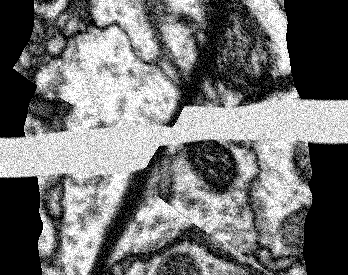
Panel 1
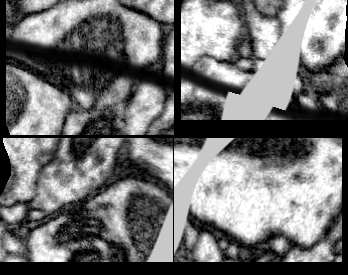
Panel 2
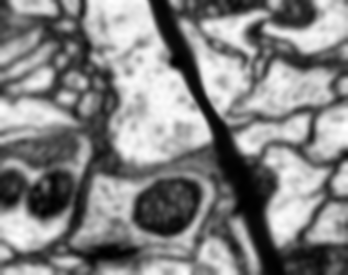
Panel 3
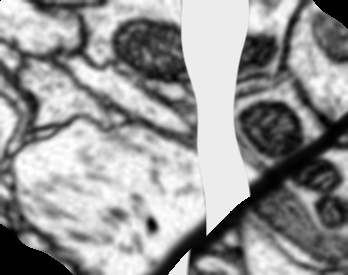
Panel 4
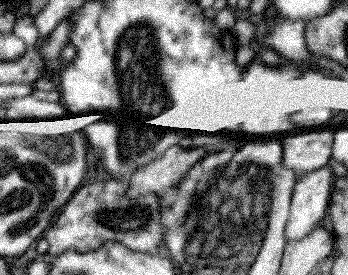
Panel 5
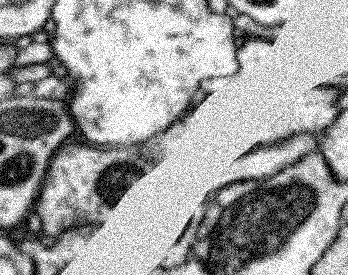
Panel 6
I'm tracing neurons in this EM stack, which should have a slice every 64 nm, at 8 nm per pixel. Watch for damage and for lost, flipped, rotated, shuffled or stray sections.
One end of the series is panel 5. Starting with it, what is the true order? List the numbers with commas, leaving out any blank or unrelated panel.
5, 2, 1, 6, 4, 3

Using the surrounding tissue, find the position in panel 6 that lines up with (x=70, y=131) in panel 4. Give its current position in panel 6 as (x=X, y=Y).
(x=227, y=59)

